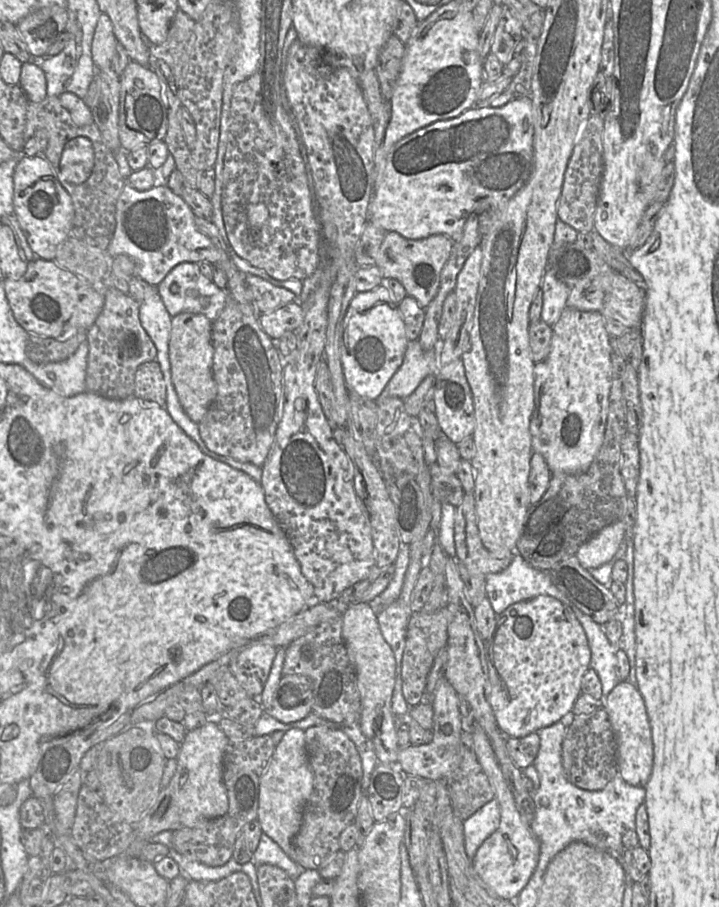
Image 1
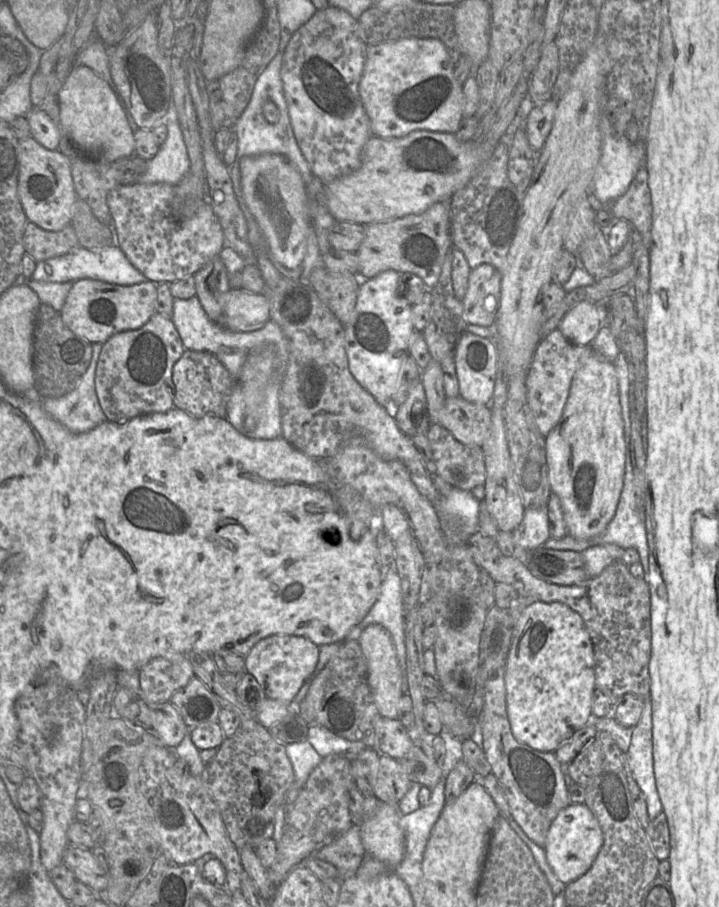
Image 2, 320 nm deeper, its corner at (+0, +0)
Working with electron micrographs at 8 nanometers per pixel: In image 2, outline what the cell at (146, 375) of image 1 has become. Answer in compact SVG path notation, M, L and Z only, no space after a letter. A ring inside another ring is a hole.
M185 350L172 369L174 408L196 418L226 418L226 405L237 382L215 355L204 351Z

